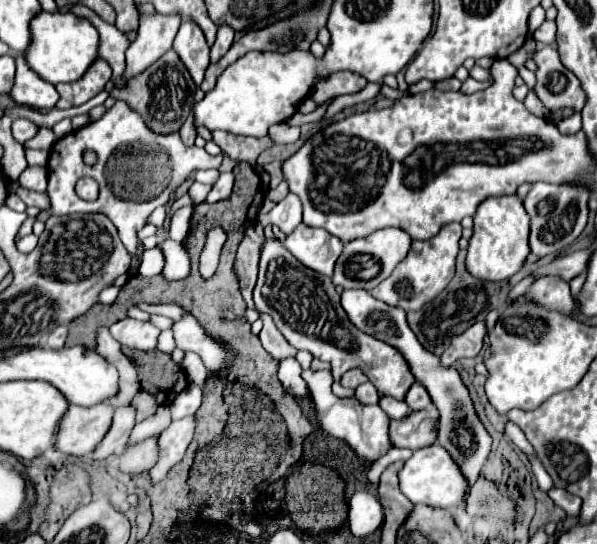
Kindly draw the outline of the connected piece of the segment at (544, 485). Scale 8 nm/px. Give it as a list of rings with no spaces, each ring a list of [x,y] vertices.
[[[535,456],[529,457],[528,459],[532,465],[532,471],[536,477],[539,488],[543,491],[552,489],[554,487],[553,480],[546,472],[542,463]]]

